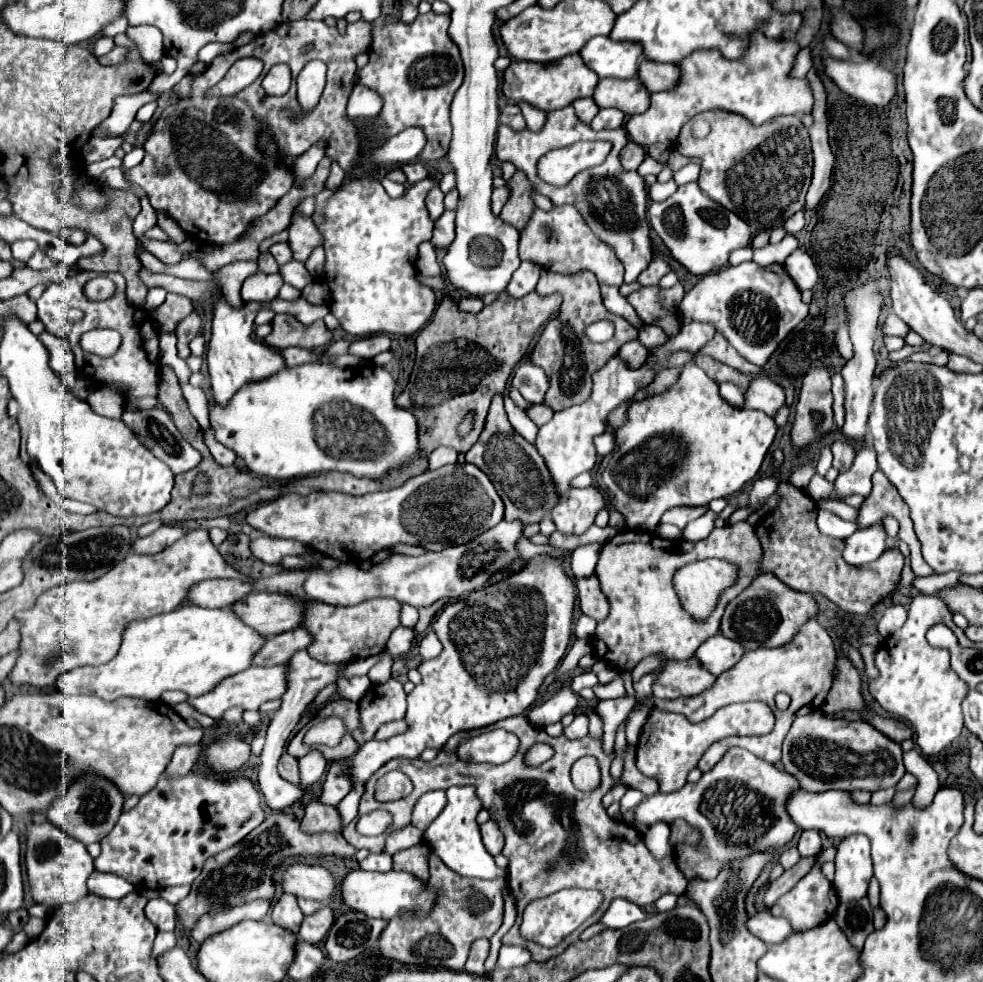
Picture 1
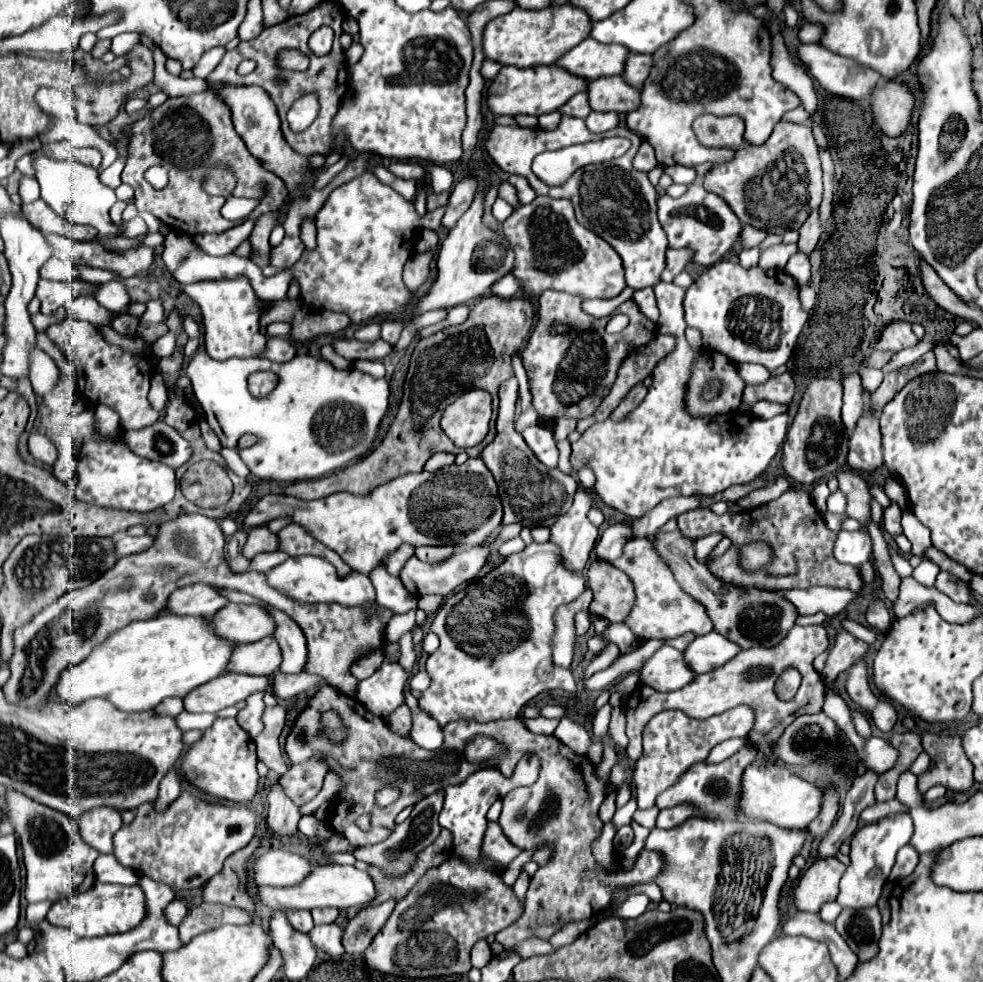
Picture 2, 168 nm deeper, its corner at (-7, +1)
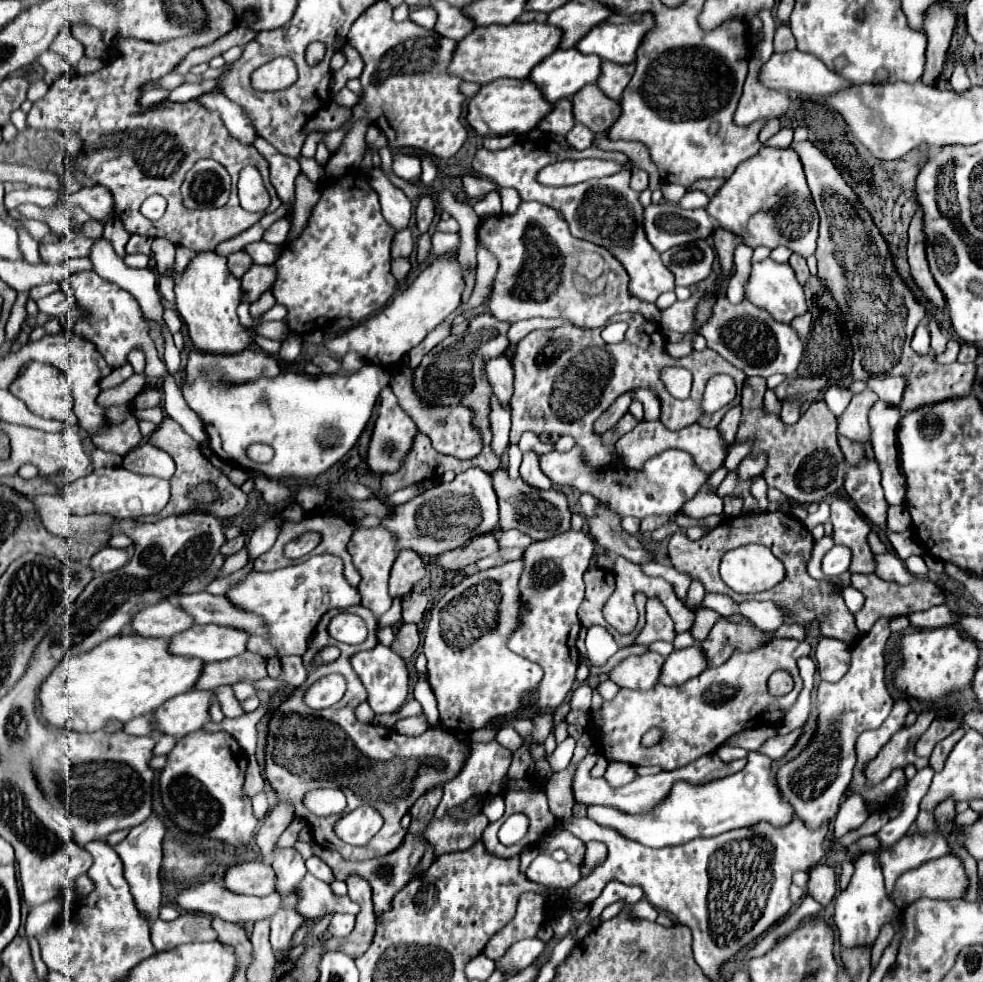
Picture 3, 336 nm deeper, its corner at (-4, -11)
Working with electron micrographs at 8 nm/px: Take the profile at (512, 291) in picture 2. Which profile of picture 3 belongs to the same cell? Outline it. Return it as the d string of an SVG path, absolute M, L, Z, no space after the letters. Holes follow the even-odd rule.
M480 248L478 250L478 270L476 270L476 288L468 300L470 308L484 306L482 302L486 300L488 290L492 290L494 274L496 274L496 258L492 258L486 248Z

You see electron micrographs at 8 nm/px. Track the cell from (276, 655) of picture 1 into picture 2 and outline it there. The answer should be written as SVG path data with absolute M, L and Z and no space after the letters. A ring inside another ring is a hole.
M267 636L253 644L239 644L233 652L229 672L271 676L279 670L279 664L281 648L273 636Z

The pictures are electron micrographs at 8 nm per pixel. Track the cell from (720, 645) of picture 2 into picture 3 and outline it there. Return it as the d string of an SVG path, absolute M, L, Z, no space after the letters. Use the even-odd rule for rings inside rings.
M690 646L690 648L676 650L664 662L664 668L660 674L660 684L664 684L664 686L684 684L686 680L698 676L706 668L708 668L708 664L706 664L704 652L700 648Z

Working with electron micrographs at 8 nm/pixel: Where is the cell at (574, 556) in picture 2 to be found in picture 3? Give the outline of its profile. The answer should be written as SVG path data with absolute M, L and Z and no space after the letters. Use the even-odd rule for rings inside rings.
M574 530L542 542L532 542L524 550L524 572L520 574L520 602L522 610L526 612L520 612L520 622L508 638L508 648L540 664L540 668L544 670L544 676L536 686L536 692L532 692L532 700L528 700L526 708L536 706L554 710L566 700L568 692L572 690L580 656L576 648L576 638L580 632L580 620L576 616L576 610L584 600L582 574L588 570L592 554L594 540L590 538L590 534Z

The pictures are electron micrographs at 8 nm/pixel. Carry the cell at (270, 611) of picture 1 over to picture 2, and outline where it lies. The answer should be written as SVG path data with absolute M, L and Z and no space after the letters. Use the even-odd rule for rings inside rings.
M229 604L211 620L215 632L235 644L257 642L275 632L271 614L261 604Z

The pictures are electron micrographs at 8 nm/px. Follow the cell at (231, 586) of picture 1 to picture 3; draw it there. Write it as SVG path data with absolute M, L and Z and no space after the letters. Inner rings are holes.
M164 600L152 608L144 608L132 616L132 632L146 638L172 638L192 626L192 618L176 600Z

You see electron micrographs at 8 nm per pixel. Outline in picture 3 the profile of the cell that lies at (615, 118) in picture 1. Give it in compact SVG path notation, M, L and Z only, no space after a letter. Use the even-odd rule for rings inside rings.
M576 122L574 128L568 132L566 140L568 140L568 144L570 144L572 148L584 150L584 148L590 148L590 144L592 144L592 140L594 140L594 134L592 134L588 128L584 128L584 124Z

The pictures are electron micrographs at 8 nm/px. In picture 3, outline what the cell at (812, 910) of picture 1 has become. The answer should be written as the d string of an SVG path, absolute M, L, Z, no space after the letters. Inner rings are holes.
M818 864L810 870L810 880L808 880L808 892L810 896L822 904L828 906L836 894L836 872L828 864Z

